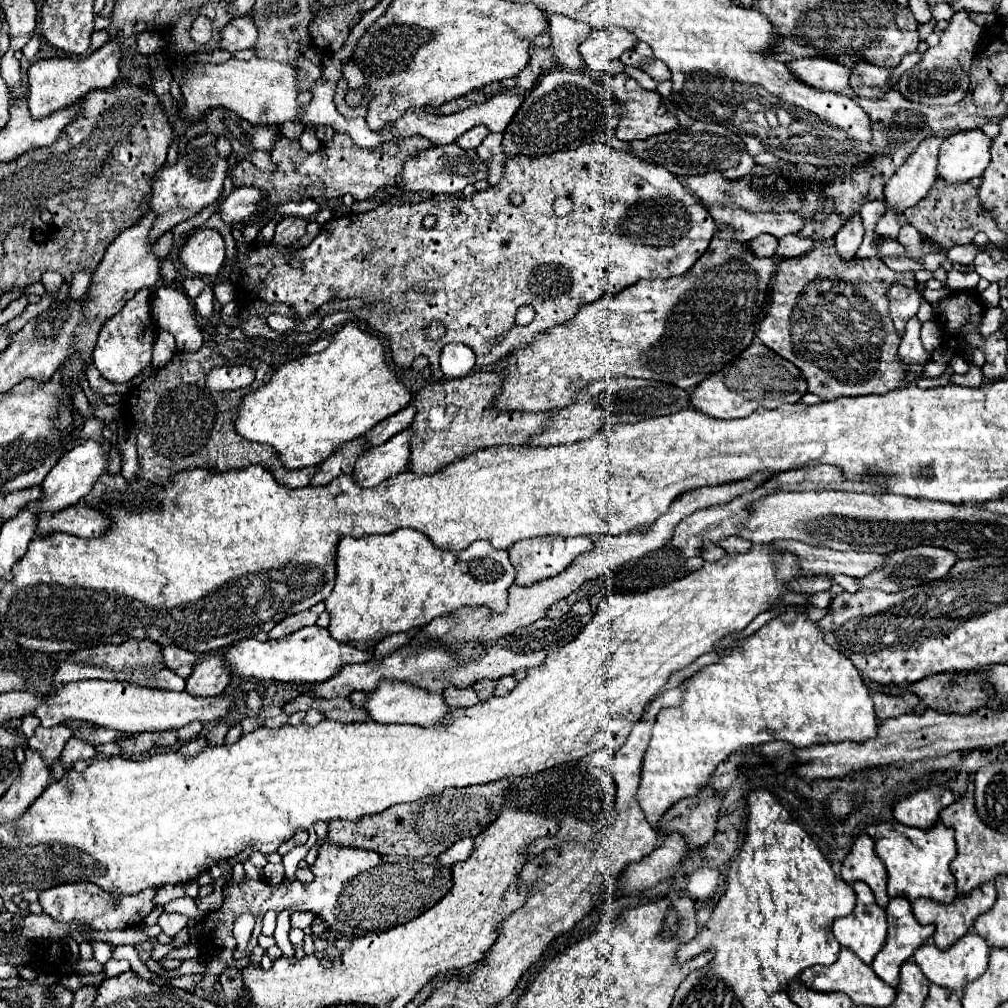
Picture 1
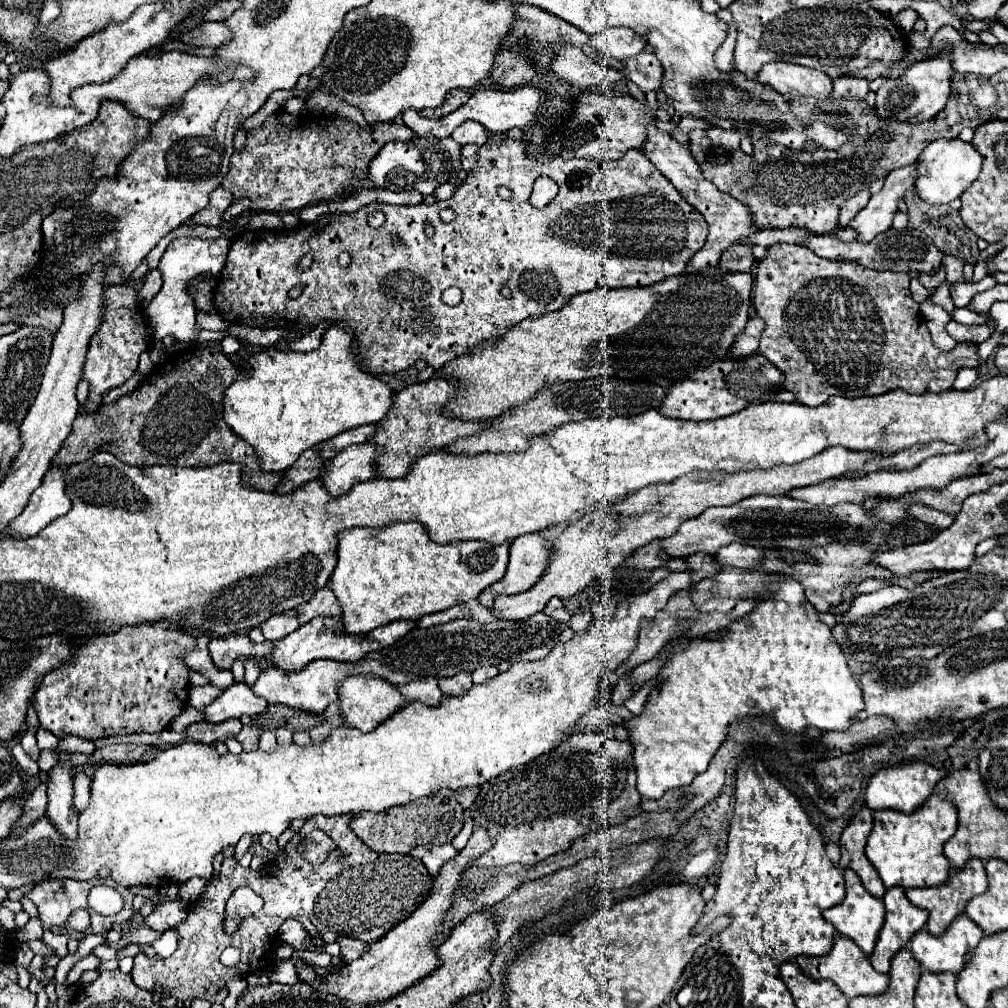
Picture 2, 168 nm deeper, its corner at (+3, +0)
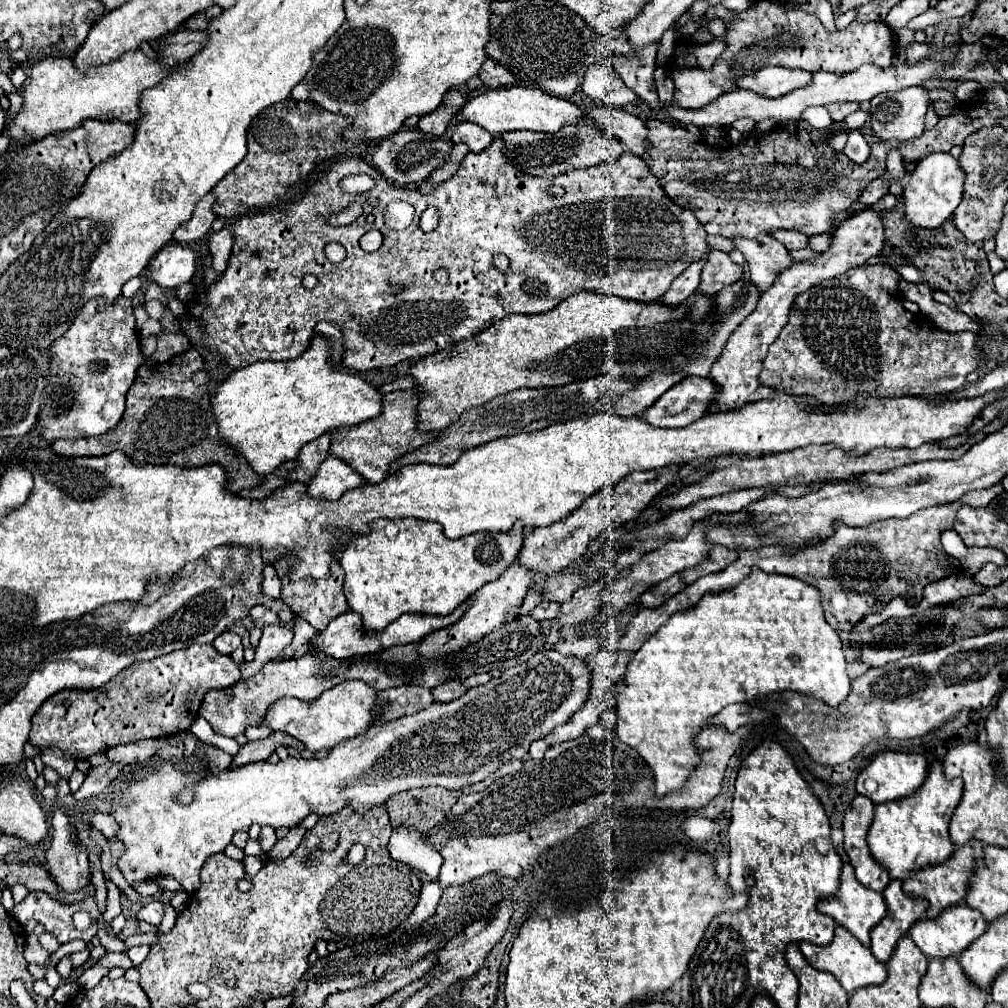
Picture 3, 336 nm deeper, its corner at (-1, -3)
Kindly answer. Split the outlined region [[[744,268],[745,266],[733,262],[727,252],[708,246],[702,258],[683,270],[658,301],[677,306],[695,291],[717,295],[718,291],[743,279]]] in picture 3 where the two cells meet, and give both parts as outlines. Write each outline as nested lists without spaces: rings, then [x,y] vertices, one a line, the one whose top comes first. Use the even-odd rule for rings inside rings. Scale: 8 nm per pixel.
[[[708,246],[702,258],[697,259],[696,262],[693,262],[692,265],[683,270],[671,284],[669,290],[661,298],[658,298],[658,301],[669,306],[677,306],[677,304],[689,298],[690,294],[697,291],[697,287],[700,287],[701,284],[701,274],[705,268],[705,263],[707,263],[708,256],[713,250],[711,246]]]
[[[714,249],[705,263],[697,291],[701,291],[702,294],[717,295],[718,291],[743,279],[744,268],[745,266],[733,262],[727,252]]]

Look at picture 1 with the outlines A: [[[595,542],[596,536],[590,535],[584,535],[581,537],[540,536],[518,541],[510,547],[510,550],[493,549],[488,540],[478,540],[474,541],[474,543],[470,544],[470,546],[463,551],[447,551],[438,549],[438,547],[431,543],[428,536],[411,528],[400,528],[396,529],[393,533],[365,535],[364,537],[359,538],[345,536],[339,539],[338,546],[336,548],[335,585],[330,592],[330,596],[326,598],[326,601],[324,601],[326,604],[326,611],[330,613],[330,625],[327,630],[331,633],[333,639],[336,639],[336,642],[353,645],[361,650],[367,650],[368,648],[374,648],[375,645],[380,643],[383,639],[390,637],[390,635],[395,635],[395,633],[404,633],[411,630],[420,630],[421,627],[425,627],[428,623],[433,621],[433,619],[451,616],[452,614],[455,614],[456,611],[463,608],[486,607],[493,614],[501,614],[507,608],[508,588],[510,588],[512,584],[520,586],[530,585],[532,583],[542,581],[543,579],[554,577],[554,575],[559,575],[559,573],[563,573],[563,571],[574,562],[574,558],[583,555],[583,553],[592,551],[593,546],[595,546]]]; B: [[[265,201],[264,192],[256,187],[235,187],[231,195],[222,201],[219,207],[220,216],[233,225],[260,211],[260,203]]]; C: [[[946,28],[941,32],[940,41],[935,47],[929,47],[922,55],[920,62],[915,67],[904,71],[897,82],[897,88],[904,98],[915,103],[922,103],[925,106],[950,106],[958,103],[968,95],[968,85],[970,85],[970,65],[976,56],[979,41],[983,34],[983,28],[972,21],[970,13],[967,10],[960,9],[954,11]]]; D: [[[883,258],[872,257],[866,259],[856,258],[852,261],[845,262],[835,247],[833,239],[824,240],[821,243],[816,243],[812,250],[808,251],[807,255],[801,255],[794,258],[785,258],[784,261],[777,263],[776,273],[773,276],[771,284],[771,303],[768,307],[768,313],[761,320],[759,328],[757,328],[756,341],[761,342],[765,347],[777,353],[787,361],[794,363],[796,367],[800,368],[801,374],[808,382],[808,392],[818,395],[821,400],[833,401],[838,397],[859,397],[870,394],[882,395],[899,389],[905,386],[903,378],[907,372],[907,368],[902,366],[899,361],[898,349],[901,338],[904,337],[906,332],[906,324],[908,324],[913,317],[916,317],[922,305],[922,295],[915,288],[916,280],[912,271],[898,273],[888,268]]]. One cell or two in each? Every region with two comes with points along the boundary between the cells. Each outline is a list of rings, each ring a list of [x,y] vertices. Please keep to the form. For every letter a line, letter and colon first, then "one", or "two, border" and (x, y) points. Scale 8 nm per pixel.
A: two, border (508, 550), (508, 557), (514, 569), (514, 583)
B: one
C: one
D: two, border (914, 287), (896, 282), (886, 290), (888, 315), (894, 331), (901, 337)

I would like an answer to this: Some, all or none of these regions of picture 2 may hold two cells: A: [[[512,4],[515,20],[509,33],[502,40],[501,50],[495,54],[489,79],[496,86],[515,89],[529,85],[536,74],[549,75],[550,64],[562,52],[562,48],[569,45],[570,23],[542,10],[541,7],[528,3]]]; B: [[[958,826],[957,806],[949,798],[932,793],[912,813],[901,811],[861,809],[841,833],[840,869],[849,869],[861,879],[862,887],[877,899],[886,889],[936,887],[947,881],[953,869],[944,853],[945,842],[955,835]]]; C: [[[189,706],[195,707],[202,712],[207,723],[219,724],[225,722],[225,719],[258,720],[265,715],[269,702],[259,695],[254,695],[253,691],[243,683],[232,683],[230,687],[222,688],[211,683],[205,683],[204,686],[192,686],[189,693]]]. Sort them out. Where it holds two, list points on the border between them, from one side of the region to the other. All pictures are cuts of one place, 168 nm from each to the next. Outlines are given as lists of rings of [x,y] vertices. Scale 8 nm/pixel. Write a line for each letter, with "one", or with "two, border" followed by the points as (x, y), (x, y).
A: two, border (501, 50), (517, 51), (529, 61), (529, 64), (536, 73)
B: two, border (872, 811), (872, 828), (866, 838), (863, 850), (866, 858), (872, 864), (886, 888)
C: two, border (224, 688), (213, 699), (202, 711)

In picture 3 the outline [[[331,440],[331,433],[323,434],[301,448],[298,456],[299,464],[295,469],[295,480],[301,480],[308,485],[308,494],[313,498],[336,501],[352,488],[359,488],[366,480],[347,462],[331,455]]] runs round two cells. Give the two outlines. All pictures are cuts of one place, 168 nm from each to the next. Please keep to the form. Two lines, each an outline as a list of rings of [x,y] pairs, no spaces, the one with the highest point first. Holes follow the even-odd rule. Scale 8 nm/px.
[[[331,433],[323,434],[301,448],[298,456],[299,464],[295,469],[295,480],[301,480],[308,485],[315,477],[319,465],[331,456],[331,440]]]
[[[329,456],[324,460],[314,478],[308,482],[308,494],[321,500],[336,501],[352,490],[359,488],[366,480],[347,462]]]

